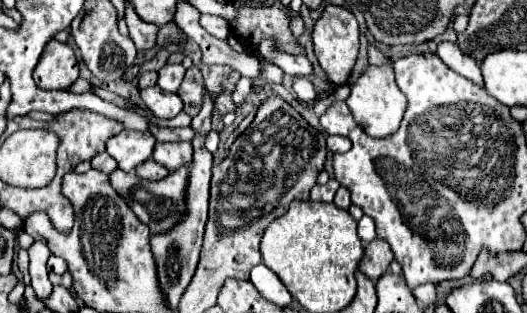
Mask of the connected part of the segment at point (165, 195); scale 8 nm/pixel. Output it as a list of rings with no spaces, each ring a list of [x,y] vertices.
[[[180,167],[178,171],[172,171],[168,177],[160,179],[160,181],[146,181],[146,179],[140,179],[134,171],[126,173],[126,171],[112,171],[110,177],[110,183],[114,187],[114,191],[126,199],[126,203],[134,209],[136,217],[150,225],[150,231],[152,233],[164,233],[164,231],[170,231],[184,215],[184,209],[186,209],[186,203],[184,203],[184,191],[186,191],[186,179],[188,179],[188,167]]]

